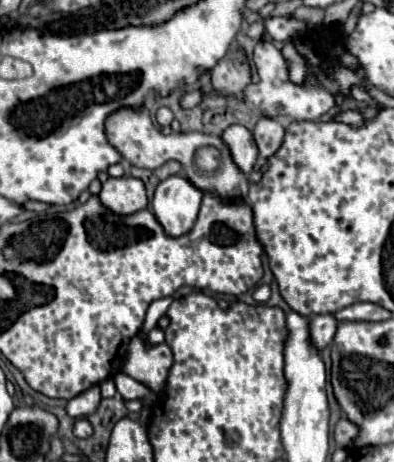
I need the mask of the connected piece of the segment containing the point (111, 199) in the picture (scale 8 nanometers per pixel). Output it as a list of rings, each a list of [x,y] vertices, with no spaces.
[[[133,176],[109,178],[99,192],[99,200],[103,202],[103,206],[107,206],[107,210],[119,216],[135,214],[147,208],[145,186]]]

